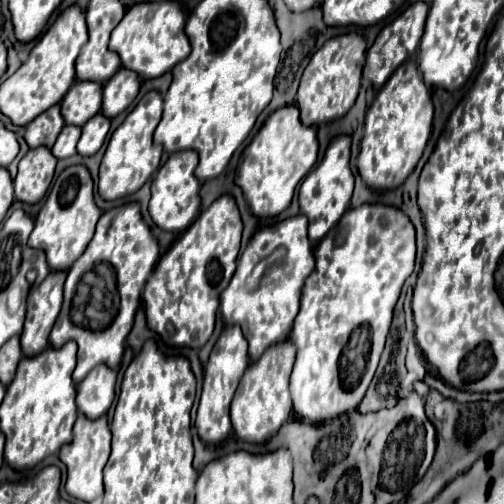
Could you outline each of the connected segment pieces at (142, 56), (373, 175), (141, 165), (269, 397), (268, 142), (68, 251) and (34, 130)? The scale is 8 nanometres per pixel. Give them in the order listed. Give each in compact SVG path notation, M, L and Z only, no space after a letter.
M178 1L136 3L112 31L110 49L120 55L122 67L136 71L140 79L160 77L190 55L190 41L184 33L184 23L186 15Z
M414 59L404 61L384 83L366 115L358 173L372 189L396 189L412 173L432 131L434 105Z
M148 91L138 105L128 113L124 123L112 133L106 153L100 163L100 183L98 183L98 195L106 201L120 199L124 195L130 195L138 191L152 173L160 167L162 159L162 147L156 147L152 143L152 133L162 117L162 95L158 91Z
M280 341L276 345L270 345L264 355L256 361L250 363L250 367L246 369L246 373L240 379L240 385L236 389L236 395L232 399L232 427L234 433L248 443L266 443L284 421L288 421L292 417L292 399L290 399L290 391L288 391L288 379L292 373L292 365L294 365L294 355L296 355L296 347L290 341Z
M296 105L276 109L262 129L254 135L250 145L242 153L242 165L238 169L236 183L242 187L244 197L256 217L274 217L282 213L294 195L296 185L310 173L318 159L316 129L306 127L300 121Z
M84 165L66 167L48 191L46 203L42 205L36 217L36 225L30 233L28 245L34 249L42 249L46 253L52 271L68 271L90 243L100 215L102 211L94 203L94 181L88 169Z
M52 105L50 109L46 109L44 113L40 113L34 121L30 121L26 125L26 133L24 139L28 143L28 147L52 147L60 129L64 127L64 119L60 113L60 105Z

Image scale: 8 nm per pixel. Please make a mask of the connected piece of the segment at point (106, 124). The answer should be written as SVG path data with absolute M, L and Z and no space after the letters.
M96 113L96 117L92 117L92 121L88 121L82 127L82 137L78 141L78 153L94 155L102 147L108 131L110 131L110 119L104 117L102 113Z

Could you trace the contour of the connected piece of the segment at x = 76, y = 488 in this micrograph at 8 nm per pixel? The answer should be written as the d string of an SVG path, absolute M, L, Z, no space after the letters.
M78 415L74 423L74 439L72 443L66 443L60 449L60 461L68 469L68 479L66 479L66 491L82 501L92 501L104 493L102 487L102 469L108 461L110 455L110 427L106 417L100 419L88 419L86 415Z

